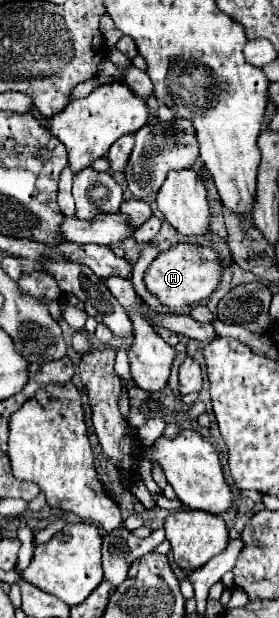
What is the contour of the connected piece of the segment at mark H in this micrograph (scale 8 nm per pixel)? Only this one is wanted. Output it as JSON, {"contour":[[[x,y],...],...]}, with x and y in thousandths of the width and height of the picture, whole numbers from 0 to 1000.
{"contour":[[[638,393],[602,406],[581,406],[538,426],[516,442],[516,461],[588,497],[609,503],[645,503],[659,494],[695,494],[753,481],[781,464],[789,439],[789,413],[774,406],[688,393]]]}

